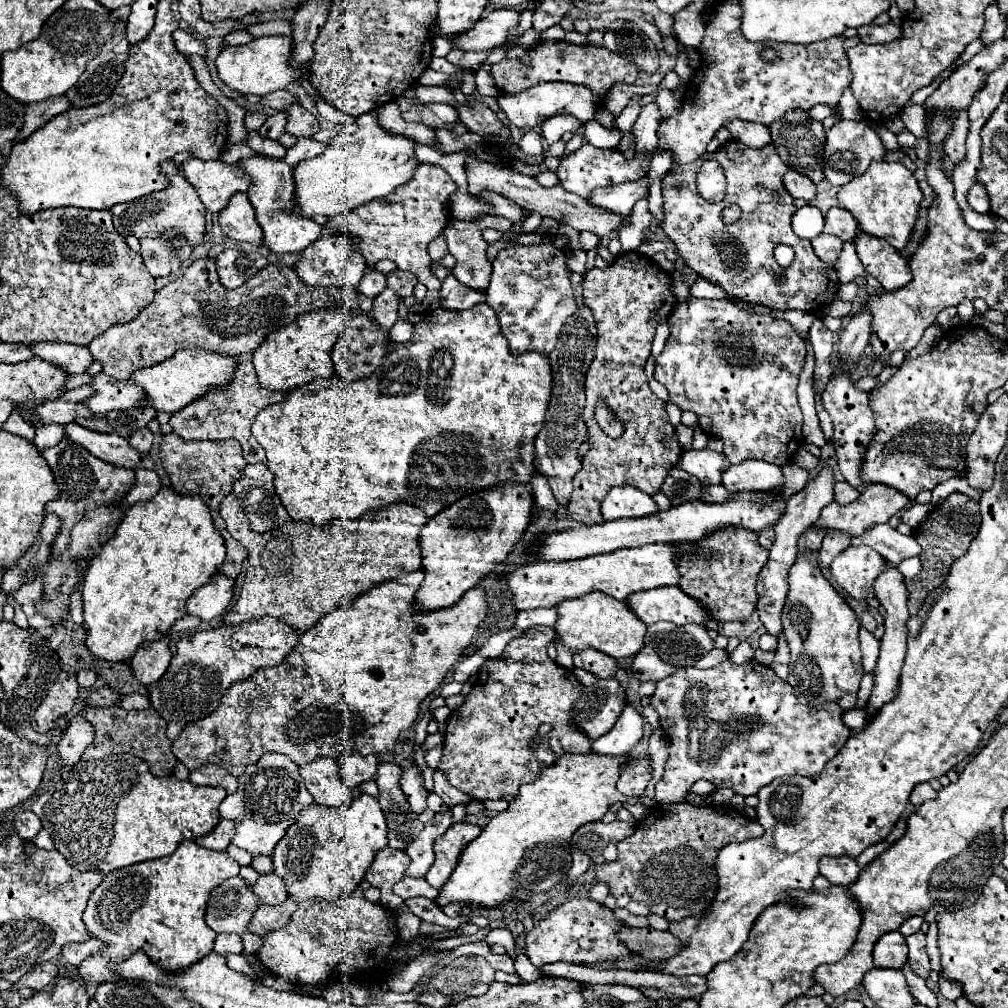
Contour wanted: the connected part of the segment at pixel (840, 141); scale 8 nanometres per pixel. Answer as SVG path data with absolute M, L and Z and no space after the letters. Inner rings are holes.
M841 119L833 127L825 129L825 149L823 149L823 175L831 185L845 185L857 175L865 173L865 169L873 161L883 161L885 147L875 133L875 129L867 121L847 121Z

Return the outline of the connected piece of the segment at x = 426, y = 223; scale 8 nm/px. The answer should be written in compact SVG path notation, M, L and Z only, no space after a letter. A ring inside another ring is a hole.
M419 163L413 179L391 191L385 199L373 199L373 203L365 203L365 207L357 207L347 211L345 215L335 215L329 219L327 227L331 231L341 231L345 235L357 237L361 243L361 251L369 267L373 267L381 259L391 259L399 269L411 271L419 281L427 285L425 303L427 309L439 307L439 285L437 277L431 272L431 257L427 253L427 245L443 233L443 227L449 221L449 195L455 191L455 183L445 173L443 167L431 163Z

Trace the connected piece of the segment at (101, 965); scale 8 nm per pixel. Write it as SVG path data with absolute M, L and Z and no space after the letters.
M183 841L173 855L151 859L145 863L137 863L133 867L115 869L109 875L105 875L103 883L93 891L89 897L87 909L85 909L85 925L91 933L91 937L97 937L107 943L107 949L99 955L93 955L91 959L83 961L77 967L79 977L85 983L107 983L113 981L113 971L109 969L109 961L121 961L135 953L137 949L143 949L157 965L179 971L201 957L205 957L215 943L213 929L205 923L205 907L211 891L221 885L225 879L239 875L239 863L229 857L227 851L209 851L195 841Z

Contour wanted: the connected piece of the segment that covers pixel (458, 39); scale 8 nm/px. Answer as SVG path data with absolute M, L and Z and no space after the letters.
M495 9L487 17L479 19L473 29L463 31L463 35L453 35L451 45L463 51L485 51L495 45L501 45L509 29L513 29L519 21L519 11L515 9Z

